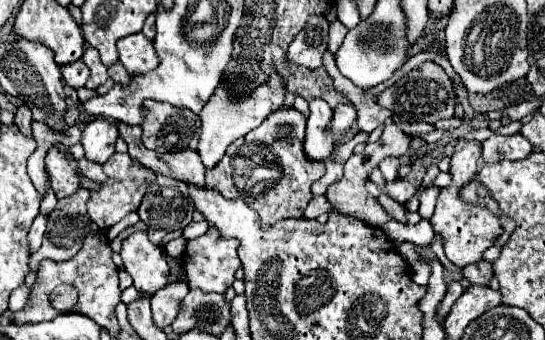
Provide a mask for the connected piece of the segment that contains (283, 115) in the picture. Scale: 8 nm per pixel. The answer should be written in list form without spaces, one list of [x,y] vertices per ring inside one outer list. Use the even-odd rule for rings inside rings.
[[[296,108],[272,112],[258,128],[230,144],[226,148],[226,156],[216,164],[216,168],[206,170],[206,188],[216,188],[218,192],[222,192],[222,196],[230,200],[246,200],[246,204],[250,204],[250,208],[254,208],[266,224],[274,224],[284,218],[302,218],[302,210],[312,200],[310,186],[324,174],[324,162],[310,162],[304,158],[304,130],[306,118]]]

